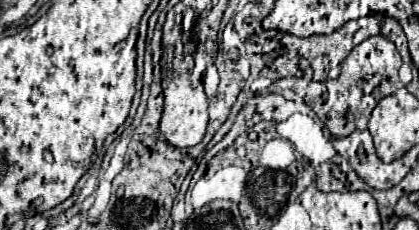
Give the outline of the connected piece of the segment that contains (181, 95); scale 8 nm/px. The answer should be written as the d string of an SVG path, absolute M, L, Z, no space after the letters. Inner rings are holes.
M174 60L176 64L164 64L162 76L162 90L164 90L164 112L160 120L160 132L164 138L176 148L196 146L206 132L208 126L208 98L202 84L200 68L190 68L190 64L182 64L184 60ZM182 74L196 74L196 76L180 76Z

